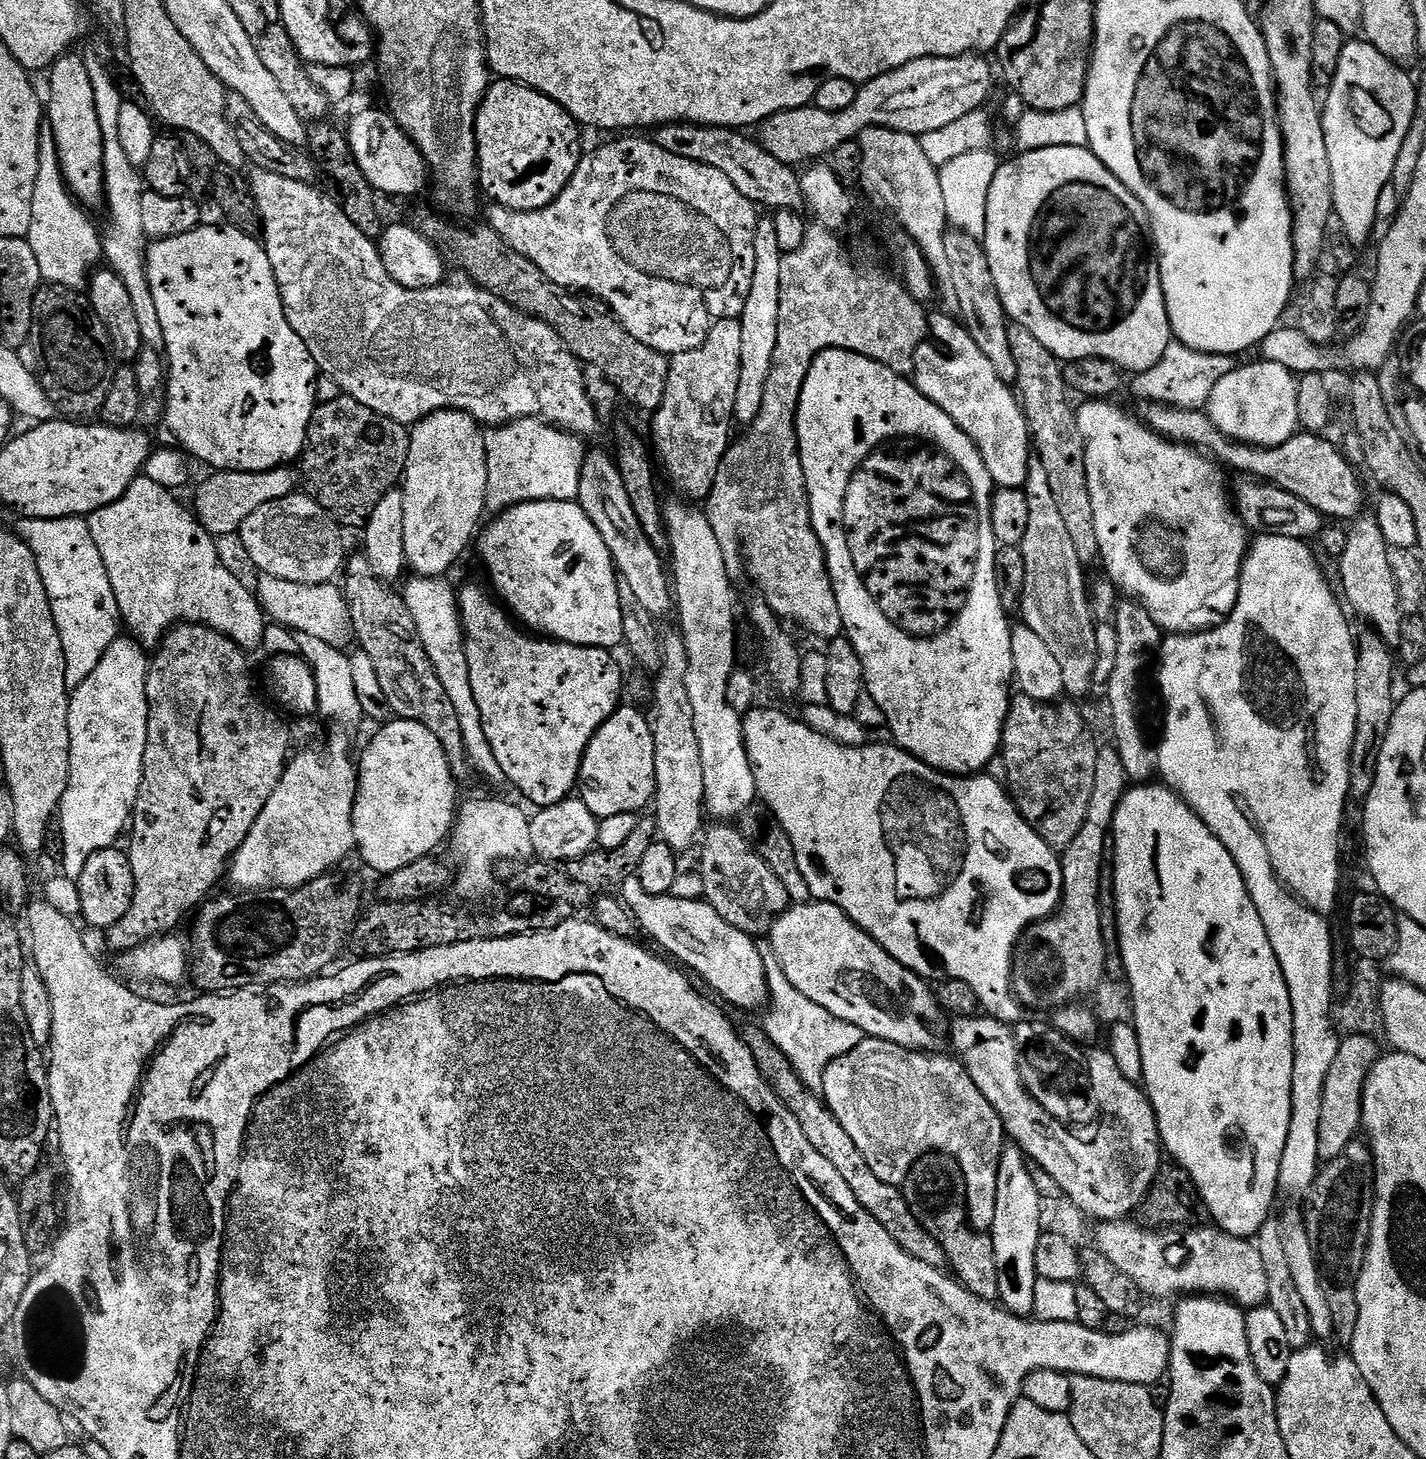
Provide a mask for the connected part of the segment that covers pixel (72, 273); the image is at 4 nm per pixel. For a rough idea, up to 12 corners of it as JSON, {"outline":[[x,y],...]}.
{"outline":[[40,129],[26,239],[41,281],[87,289],[104,255]]}

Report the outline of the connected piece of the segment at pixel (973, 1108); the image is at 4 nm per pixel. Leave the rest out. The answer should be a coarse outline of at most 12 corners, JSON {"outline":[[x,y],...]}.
{"outline":[[865,1038],[822,1098],[882,1182],[921,1153],[998,1207],[1004,1123],[959,1059]]}

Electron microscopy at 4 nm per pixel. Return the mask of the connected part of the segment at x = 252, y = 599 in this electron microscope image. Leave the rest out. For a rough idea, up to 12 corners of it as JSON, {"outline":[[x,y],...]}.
{"outline":[[169,489],[87,517],[125,629],[264,643],[266,613]]}

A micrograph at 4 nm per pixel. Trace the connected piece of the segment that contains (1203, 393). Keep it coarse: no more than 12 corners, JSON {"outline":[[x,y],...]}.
{"outline":[[1173,342],[1131,377],[1137,401],[1191,412],[1233,357]]}

